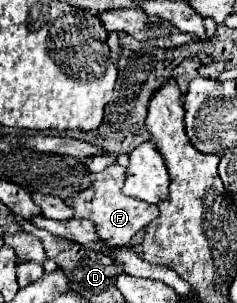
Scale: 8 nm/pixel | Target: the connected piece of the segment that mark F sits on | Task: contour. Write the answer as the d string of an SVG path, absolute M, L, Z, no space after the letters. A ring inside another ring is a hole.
M114 164L114 166L106 168L106 170L100 172L100 174L92 174L94 184L92 184L88 190L84 190L84 192L80 192L80 194L76 194L76 196L72 196L72 198L66 200L66 204L68 204L70 208L74 208L74 212L76 212L74 216L76 216L76 218L92 220L92 222L96 224L98 236L100 236L106 244L118 246L118 248L128 246L128 242L160 214L160 212L158 212L158 206L146 204L146 202L142 202L142 200L124 196L124 192L122 192L124 172L126 172L126 170L124 170L122 166Z

